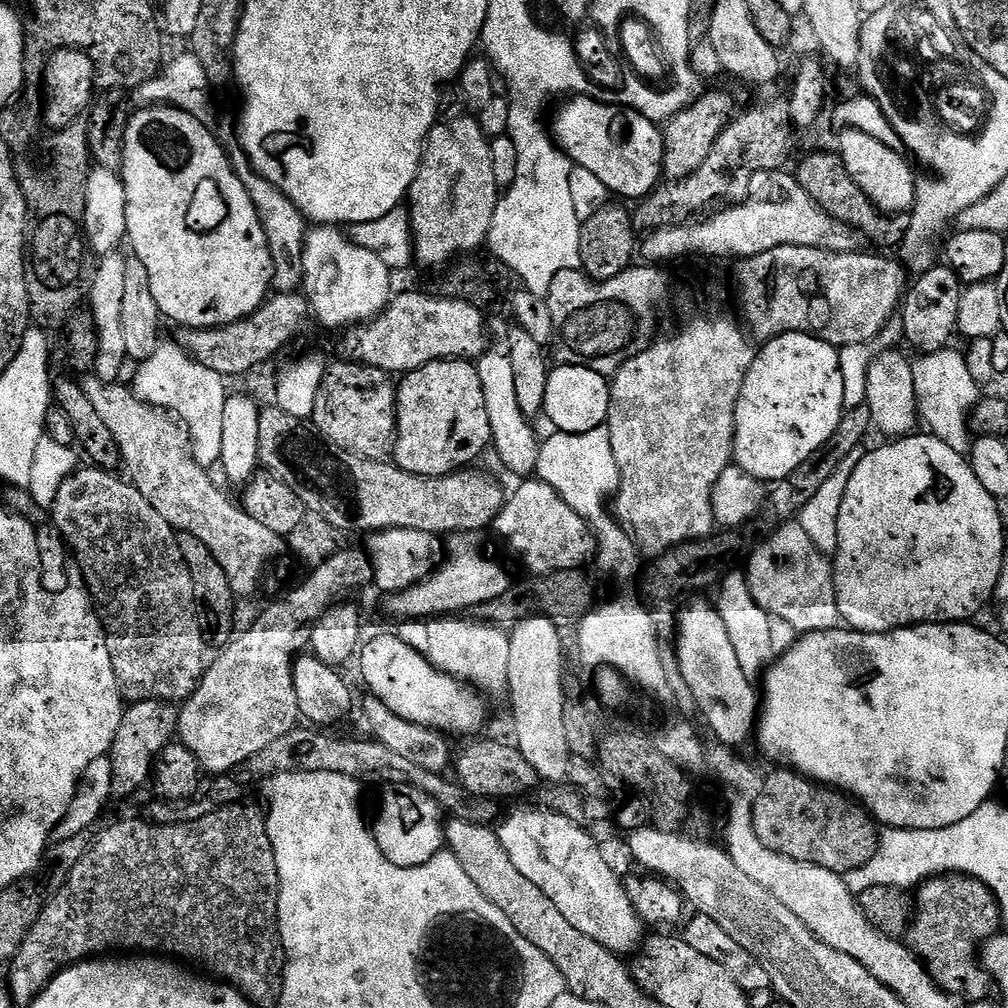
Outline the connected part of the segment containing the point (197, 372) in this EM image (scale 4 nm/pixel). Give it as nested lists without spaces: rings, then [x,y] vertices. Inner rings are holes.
[[[175,342],[161,343],[152,357],[137,368],[140,369],[136,372],[134,391],[138,399],[154,408],[165,409],[183,421],[192,441],[192,456],[205,470],[211,469],[211,464],[219,465],[222,454],[222,406],[226,399],[225,377],[214,370],[206,370],[206,366],[193,360]]]

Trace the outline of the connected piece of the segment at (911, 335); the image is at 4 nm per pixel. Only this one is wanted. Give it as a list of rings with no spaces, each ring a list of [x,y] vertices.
[[[933,266],[915,279],[913,284],[911,281],[898,312],[899,322],[904,327],[903,339],[909,340],[917,348],[917,353],[937,352],[951,345],[952,336],[957,335],[956,319],[962,285],[956,271],[947,266]]]

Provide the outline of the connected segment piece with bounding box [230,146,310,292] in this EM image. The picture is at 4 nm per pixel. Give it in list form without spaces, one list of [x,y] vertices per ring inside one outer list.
[[[236,146],[230,152],[232,168],[238,174],[242,186],[250,194],[250,202],[258,210],[258,218],[266,230],[266,242],[270,246],[270,258],[272,259],[272,288],[276,292],[295,292],[304,283],[304,271],[302,270],[302,254],[304,253],[304,237],[310,231],[309,221],[294,206],[289,196],[284,194],[274,182],[266,182],[262,174],[254,170],[254,166],[248,160],[244,149]]]

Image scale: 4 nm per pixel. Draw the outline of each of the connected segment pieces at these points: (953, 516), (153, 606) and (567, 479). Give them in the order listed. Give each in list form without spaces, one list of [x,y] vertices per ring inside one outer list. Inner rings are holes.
[[[913,434],[911,436],[901,436],[893,439],[891,442],[884,442],[881,448],[865,451],[862,462],[858,462],[858,466],[854,470],[854,474],[850,474],[850,482],[846,486],[846,494],[842,498],[842,510],[838,510],[838,546],[836,547],[836,555],[832,565],[832,573],[834,574],[834,586],[836,587],[836,597],[838,598],[838,610],[840,611],[840,619],[847,627],[854,632],[873,632],[874,634],[882,634],[883,632],[893,632],[899,628],[913,628],[915,624],[958,624],[961,622],[972,622],[977,618],[976,615],[987,606],[993,603],[996,595],[996,587],[998,586],[998,578],[1002,574],[1002,570],[1006,567],[1004,560],[1004,520],[1000,517],[1000,508],[997,497],[990,494],[990,490],[986,490],[986,486],[982,486],[982,482],[978,482],[978,474],[974,474],[971,463],[961,453],[950,450],[950,446],[946,446],[946,442],[942,442],[937,436],[931,434]]]
[[[95,466],[77,467],[58,486],[58,494],[50,509],[51,523],[64,537],[71,555],[80,563],[86,589],[104,627],[106,646],[118,678],[120,695],[125,701],[167,700],[183,702],[192,695],[204,677],[206,659],[204,631],[196,617],[194,582],[190,570],[178,550],[176,529],[142,498],[136,485],[119,480],[111,471]]]
[[[601,426],[594,430],[579,433],[557,431],[551,434],[552,436],[548,440],[546,438],[540,445],[535,471],[537,477],[550,485],[563,498],[563,501],[588,524],[594,541],[594,560],[596,556],[601,570],[609,572],[612,576],[617,576],[620,580],[634,579],[636,574],[638,576],[642,570],[642,564],[640,568],[641,557],[638,555],[635,540],[621,528],[615,515],[609,509],[606,510],[607,498],[609,501],[609,498],[620,486],[620,471],[614,459],[613,447],[610,446],[607,427]]]

